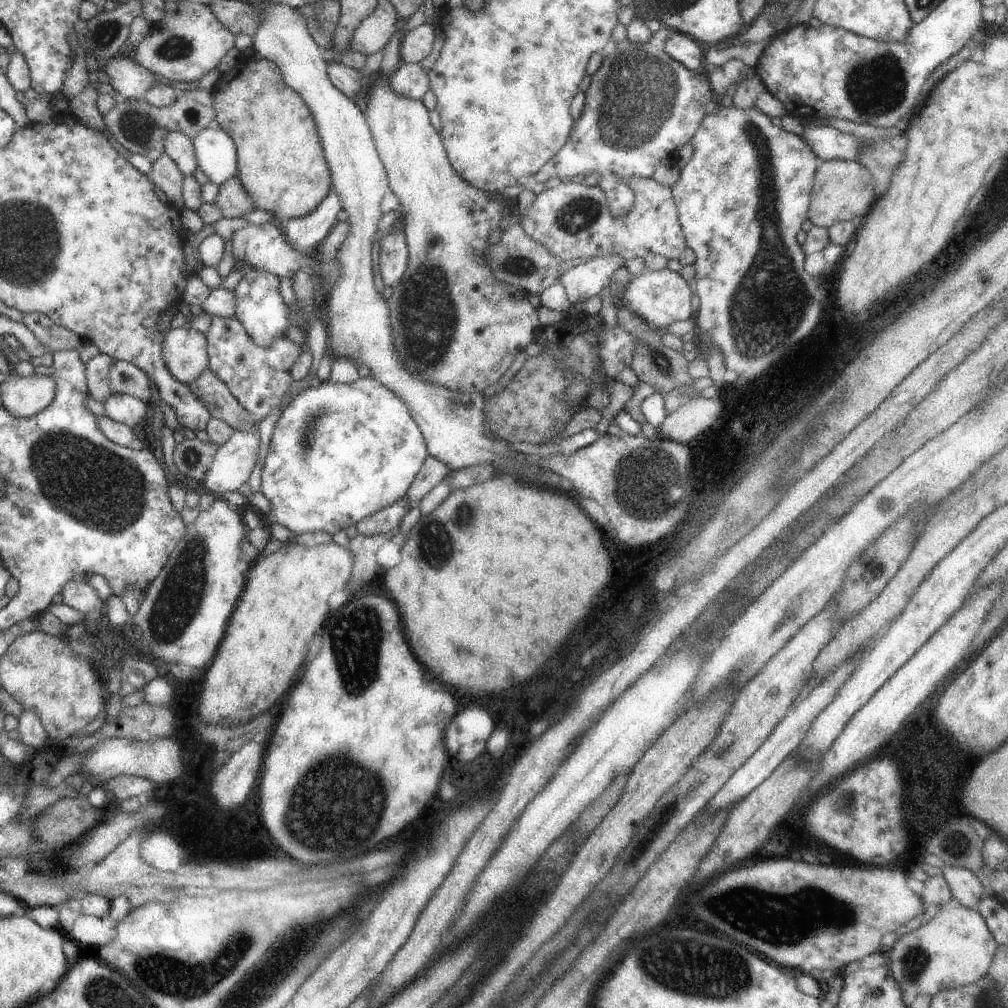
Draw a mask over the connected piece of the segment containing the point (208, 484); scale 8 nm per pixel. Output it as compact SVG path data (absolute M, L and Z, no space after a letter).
M232 431L221 446L217 447L203 480L197 486L204 486L213 496L223 492L237 491L249 478L255 466L259 450L259 431Z

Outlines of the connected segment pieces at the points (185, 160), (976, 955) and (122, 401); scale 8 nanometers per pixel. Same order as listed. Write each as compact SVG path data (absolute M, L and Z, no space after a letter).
M167 130L163 136L164 153L171 158L182 176L192 176L197 164L192 153L192 144L188 136L182 132Z
M966 904L941 908L927 924L895 940L887 952L888 972L899 986L902 1001L908 1004L921 994L933 998L939 990L975 982L989 968L995 950L996 942L977 910L969 910Z
M111 394L103 400L103 414L112 421L124 424L138 435L142 434L147 406L139 398L126 394Z

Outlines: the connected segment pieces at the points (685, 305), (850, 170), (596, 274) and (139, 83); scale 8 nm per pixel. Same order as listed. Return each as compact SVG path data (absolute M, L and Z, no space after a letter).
M665 267L661 270L643 270L639 276L631 278L621 298L627 310L631 310L631 314L635 314L649 328L663 331L676 320L692 319L691 292L691 287L678 272L670 271Z
M827 159L822 161L813 175L807 219L816 227L828 227L837 221L859 222L876 199L874 181L865 166L857 161Z
M619 254L611 256L594 256L582 264L567 269L559 275L558 281L565 289L565 296L572 306L576 302L597 296L617 268L625 264Z
M116 55L102 65L108 83L115 94L121 98L142 98L143 92L155 84L156 77L135 64L131 57Z

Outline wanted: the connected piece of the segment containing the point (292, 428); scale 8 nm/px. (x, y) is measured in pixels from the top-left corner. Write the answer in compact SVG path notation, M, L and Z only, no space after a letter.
M359 376L349 384L326 380L299 392L281 410L264 458L260 492L270 502L271 523L284 526L292 536L318 531L332 535L397 502L427 455L423 437L407 406L391 390L372 378Z

